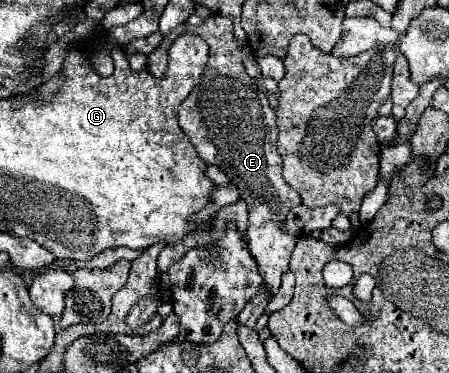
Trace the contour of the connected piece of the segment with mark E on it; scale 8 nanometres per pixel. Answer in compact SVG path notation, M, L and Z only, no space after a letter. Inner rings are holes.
M212 16L206 18L202 26L196 26L198 30L194 34L208 34L208 46L210 46L210 62L206 66L206 92L204 92L204 112L200 112L198 108L182 108L178 112L178 124L184 130L184 134L190 138L190 142L194 144L194 148L198 150L200 158L206 164L216 164L218 168L222 168L226 172L226 176L232 180L232 184L236 184L240 198L246 200L248 204L248 248L252 252L252 256L258 262L258 272L264 280L264 286L268 288L268 294L274 296L280 288L280 276L284 272L288 272L288 262L290 262L290 254L296 246L296 236L286 234L284 232L284 220L288 210L292 210L294 206L300 204L300 196L286 184L286 180L282 178L282 158L278 154L276 148L276 138L278 138L278 126L276 126L276 112L270 108L268 98L260 92L260 88L256 86L256 82L246 74L244 70L244 50L238 50L238 44L234 40L232 34L232 20L224 18L224 16ZM216 80L220 80L220 92L208 92L208 90L216 90Z

